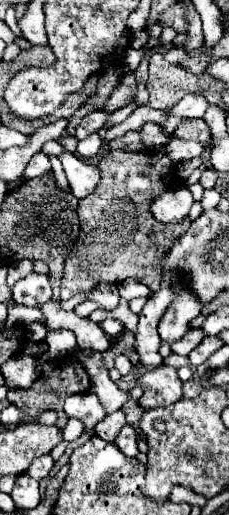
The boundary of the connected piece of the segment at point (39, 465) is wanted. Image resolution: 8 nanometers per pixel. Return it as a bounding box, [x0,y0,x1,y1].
[26,458,54,482]

